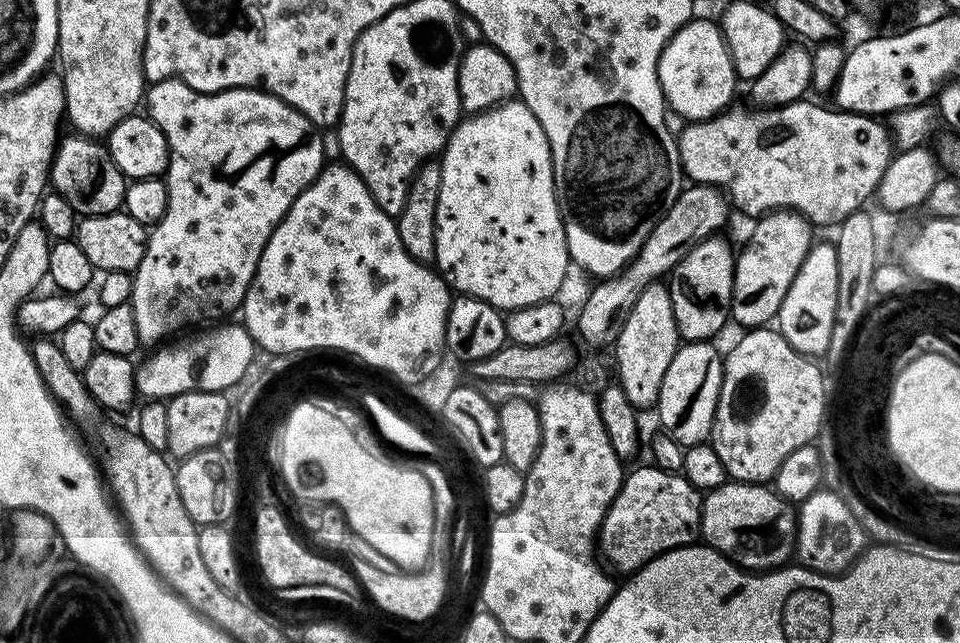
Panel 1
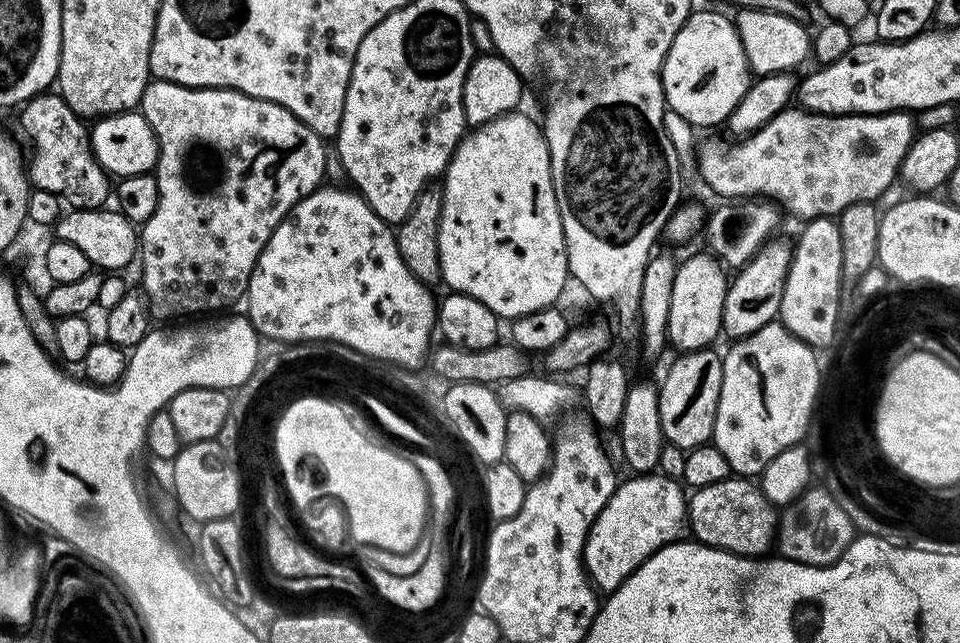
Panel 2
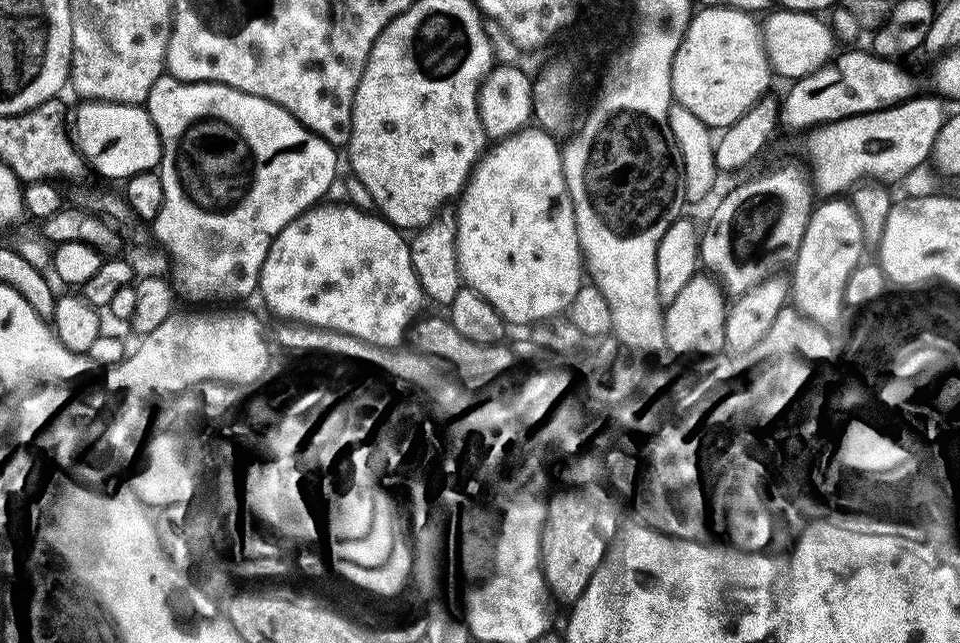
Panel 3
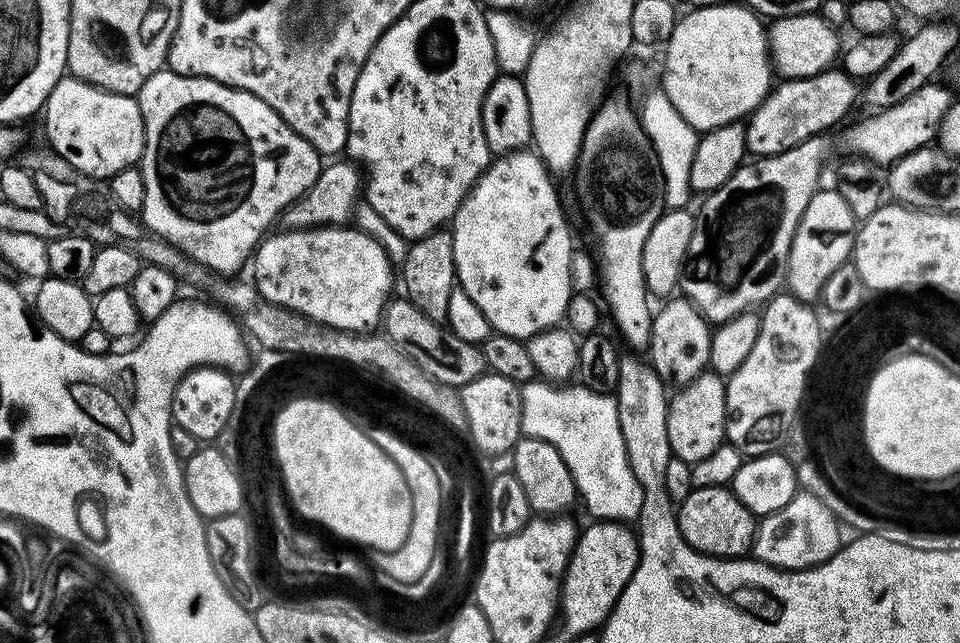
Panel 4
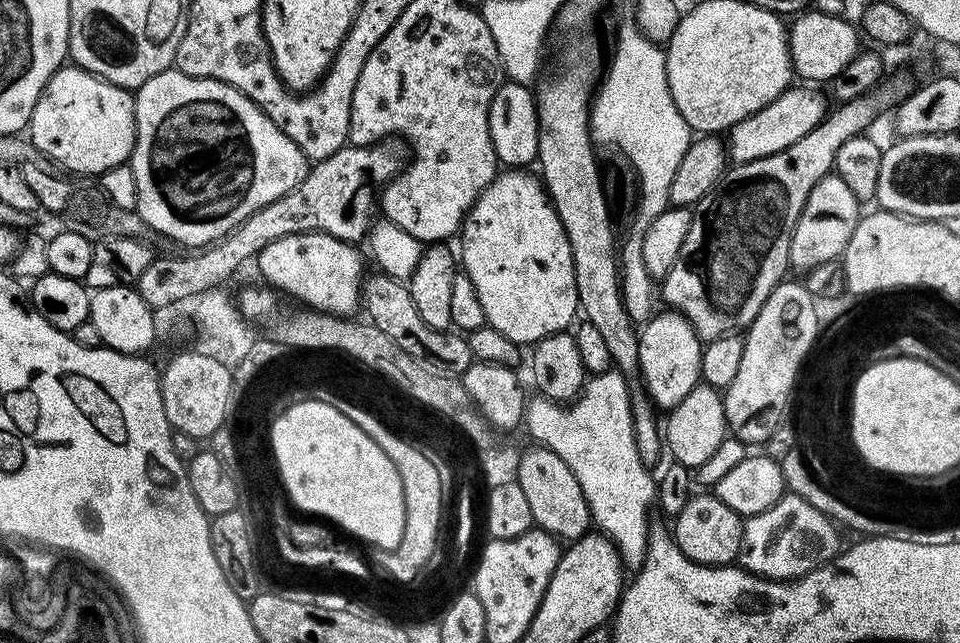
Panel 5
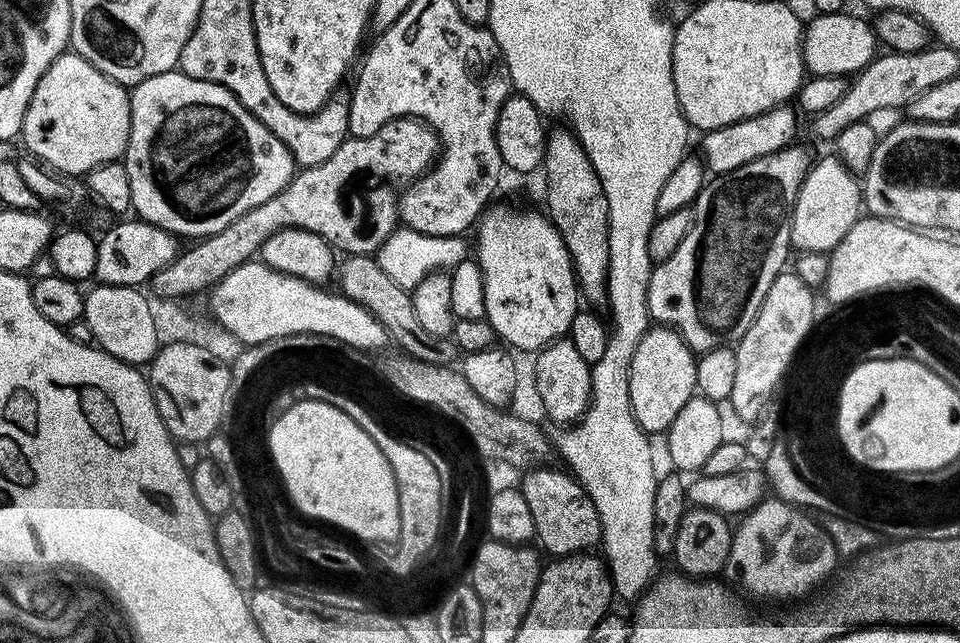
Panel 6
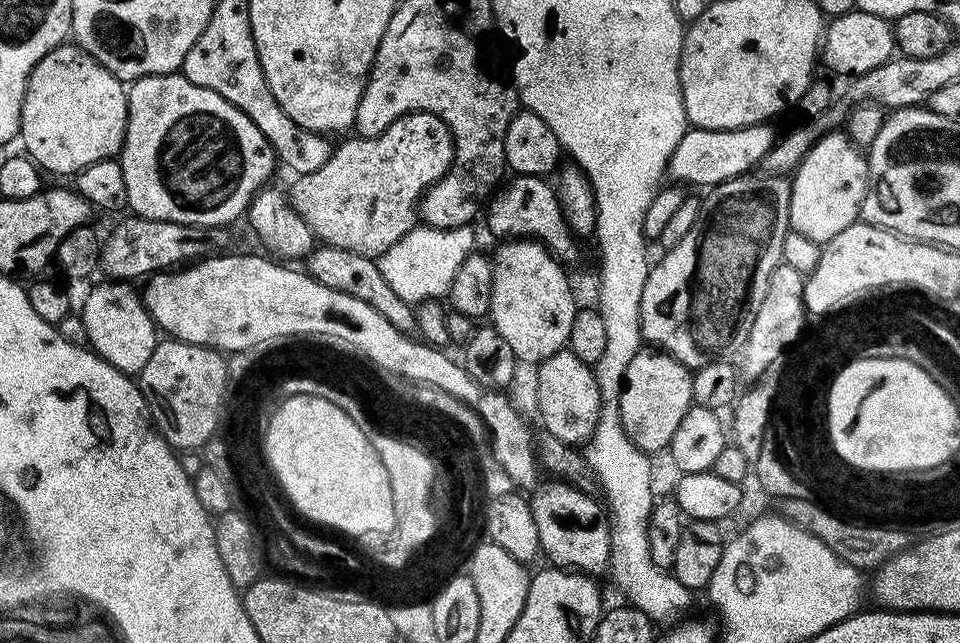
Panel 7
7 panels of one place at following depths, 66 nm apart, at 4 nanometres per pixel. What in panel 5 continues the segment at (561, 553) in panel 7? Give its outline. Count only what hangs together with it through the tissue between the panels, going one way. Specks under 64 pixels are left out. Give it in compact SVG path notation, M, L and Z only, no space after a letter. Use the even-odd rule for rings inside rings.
M543 446L531 447L520 453L515 482L522 486L530 505L533 525L561 542L580 540L588 535L593 523L590 506L586 502L586 494L582 494L582 486L578 486L578 478L574 478L570 466L566 466L554 450Z

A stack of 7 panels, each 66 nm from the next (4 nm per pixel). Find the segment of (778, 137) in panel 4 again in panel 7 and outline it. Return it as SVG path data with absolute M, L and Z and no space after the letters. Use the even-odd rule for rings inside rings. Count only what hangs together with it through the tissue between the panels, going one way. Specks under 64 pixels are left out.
M765 122L734 130L689 127L670 158L667 175L673 176L676 179L673 181L684 186L689 186L688 184L713 186L751 173L778 140L778 133L776 134L772 126L771 123Z

